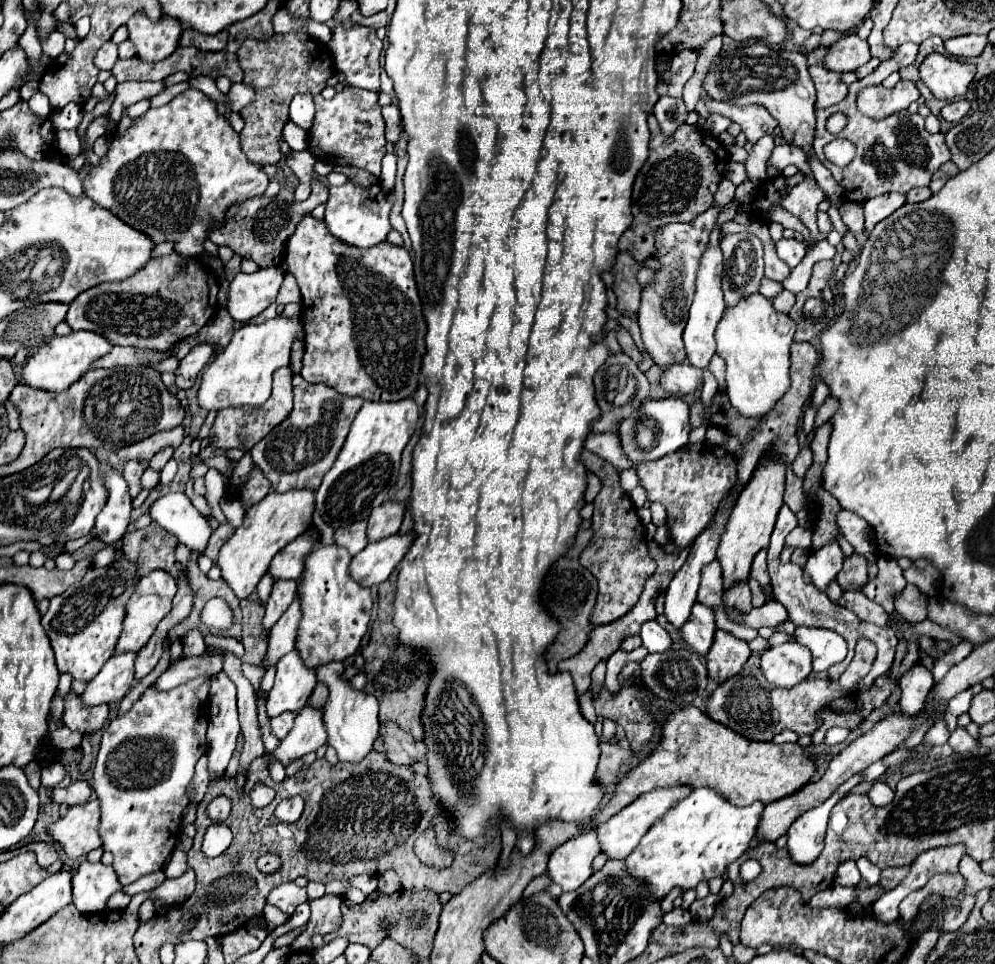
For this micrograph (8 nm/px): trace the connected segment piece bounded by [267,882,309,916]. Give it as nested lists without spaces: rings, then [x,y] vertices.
[[[295,882],[289,884],[281,884],[277,886],[271,894],[267,897],[267,903],[277,906],[281,912],[285,912],[287,916],[291,916],[297,908],[297,904],[307,902],[307,890],[295,886]]]

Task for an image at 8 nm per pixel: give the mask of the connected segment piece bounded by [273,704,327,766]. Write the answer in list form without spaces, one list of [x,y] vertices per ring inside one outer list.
[[[307,704],[295,718],[295,726],[289,736],[281,740],[281,746],[273,756],[287,766],[291,760],[301,758],[307,752],[319,750],[327,742],[327,732],[323,724],[323,708],[313,708]]]

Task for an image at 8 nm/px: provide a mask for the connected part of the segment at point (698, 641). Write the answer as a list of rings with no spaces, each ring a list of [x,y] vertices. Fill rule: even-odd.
[[[695,602],[689,620],[681,628],[681,636],[693,652],[697,652],[699,656],[707,656],[707,652],[713,644],[715,630],[717,630],[717,626],[715,626],[713,610],[703,608],[701,604]]]

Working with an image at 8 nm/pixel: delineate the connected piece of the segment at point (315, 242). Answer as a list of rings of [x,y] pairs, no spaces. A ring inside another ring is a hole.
[[[311,214],[303,216],[303,220],[297,224],[297,230],[289,238],[289,250],[287,250],[287,270],[297,278],[297,284],[301,288],[301,320],[305,328],[305,354],[303,354],[303,368],[301,376],[307,382],[323,382],[331,388],[335,388],[343,396],[361,396],[365,400],[401,400],[405,396],[411,396],[419,384],[419,368],[421,368],[421,356],[425,352],[425,320],[421,314],[421,300],[415,288],[415,278],[413,278],[413,260],[409,252],[403,246],[395,246],[391,242],[381,242],[375,244],[373,248],[355,248],[349,246],[341,240],[337,240],[329,230],[323,220],[313,218]]]

